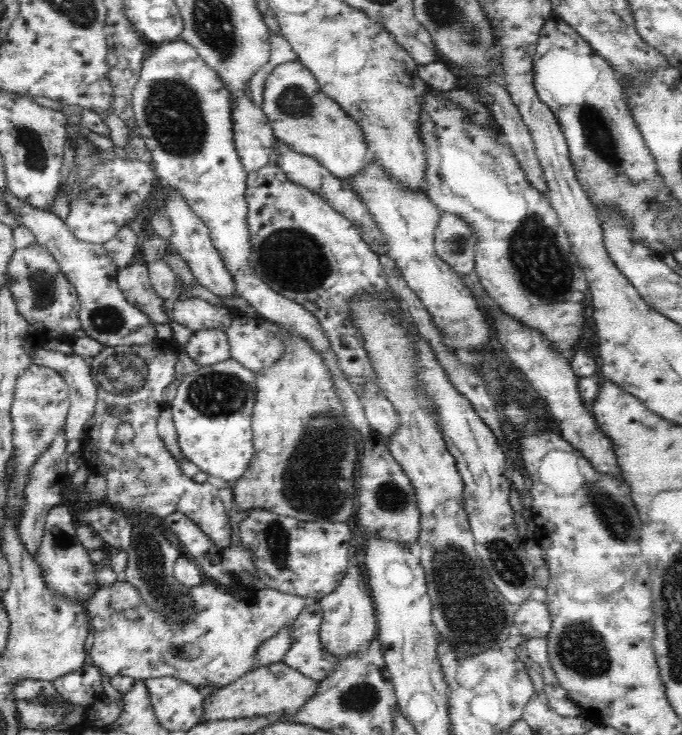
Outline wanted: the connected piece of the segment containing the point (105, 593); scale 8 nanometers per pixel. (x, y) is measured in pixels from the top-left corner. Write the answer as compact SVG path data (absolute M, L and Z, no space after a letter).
M205 581L199 586L190 587L190 599L192 600L193 612L196 611L196 616L184 624L171 624L167 620L164 612L157 612L150 605L144 602L140 592L131 586L128 582L114 582L111 586L104 586L104 588L99 588L99 590L86 602L87 614L90 620L90 624L94 626L94 643L91 647L91 651L88 655L89 660L100 670L100 672L107 679L113 676L129 676L133 679L141 679L146 681L148 678L160 678L162 676L174 676L174 678L179 678L180 680L192 685L196 689L201 687L218 687L218 689L229 686L246 675L246 672L252 672L256 669L254 665L254 660L256 660L257 647L261 645L265 640L272 638L280 629L284 626L291 626L296 621L296 618L300 616L304 610L306 610L310 605L318 602L318 599L303 598L293 595L288 595L284 592L279 592L270 588L260 590L251 594L248 598L238 599L236 596L230 596L226 590L219 588L211 581Z

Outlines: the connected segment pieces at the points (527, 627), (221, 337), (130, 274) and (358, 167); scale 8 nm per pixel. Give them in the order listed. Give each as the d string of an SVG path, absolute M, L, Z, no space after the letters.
M528 598L515 617L516 632L522 635L524 644L531 638L544 638L551 630L552 618L547 604L538 602L534 598Z
M213 328L194 332L189 338L186 350L188 356L200 367L212 366L231 357L226 331Z
M129 264L128 266L119 269L117 272L117 283L120 290L124 293L126 300L135 306L138 310L141 310L144 314L149 316L151 320L157 323L170 324L166 310L163 307L165 298L160 298L156 292L153 291L151 280L148 272L148 265L143 264Z
M300 62L279 64L270 73L263 94L263 112L273 126L278 140L290 150L315 158L324 168L341 179L360 174L368 164L369 154L364 134L352 119L320 87L314 74Z

